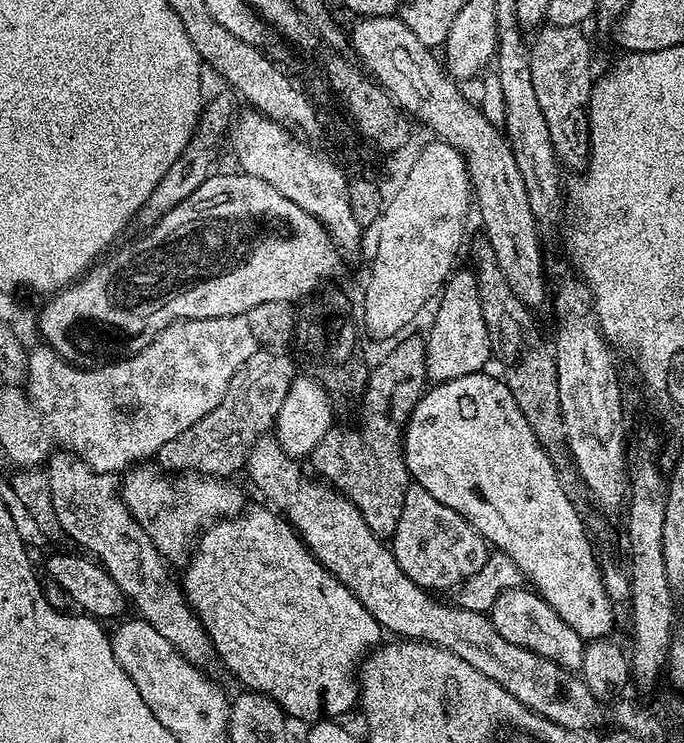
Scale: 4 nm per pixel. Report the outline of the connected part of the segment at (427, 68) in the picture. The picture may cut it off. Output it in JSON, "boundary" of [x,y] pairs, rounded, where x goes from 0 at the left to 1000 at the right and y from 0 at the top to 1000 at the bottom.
{"boundary":[[[575,19],[570,22],[535,22],[522,26],[519,31],[520,34],[516,35],[515,40],[512,39],[512,65],[513,69],[518,67],[523,74],[526,74],[528,82],[525,81],[525,85],[531,87],[531,90],[541,98],[542,106],[548,109],[548,112],[557,118],[560,118],[569,129],[572,129],[575,141],[577,141],[580,147],[589,148],[589,145],[592,145],[592,148],[598,151],[595,155],[601,157],[604,163],[607,163],[605,160],[615,162],[615,164],[620,166],[629,176],[632,176],[630,182],[636,184],[636,187],[649,188],[658,197],[664,197],[664,202],[670,202],[675,207],[675,213],[684,225],[684,238],[690,246],[690,262],[693,265],[694,284],[702,284],[702,296],[705,300],[708,300],[709,310],[706,314],[711,316],[711,322],[713,322],[716,328],[722,331],[725,351],[731,358],[734,358],[734,363],[746,380],[746,390],[751,390],[751,396],[757,396],[757,401],[766,409],[773,412],[785,412],[784,409],[792,408],[795,404],[795,345],[792,341],[789,341],[789,308],[792,307],[787,300],[781,285],[775,280],[775,271],[770,265],[769,249],[763,242],[762,230],[757,229],[757,222],[753,217],[751,207],[749,206],[749,199],[744,194],[743,184],[735,176],[732,176],[730,171],[725,174],[727,168],[721,166],[721,163],[709,159],[706,149],[703,149],[697,141],[694,145],[694,143],[690,141],[675,125],[673,125],[674,114],[655,101],[648,85],[645,85],[645,82],[640,79],[639,71],[633,69],[633,66],[621,62],[617,57],[611,57],[610,48],[599,42],[599,35],[589,32],[588,28],[585,28],[583,20]]]}

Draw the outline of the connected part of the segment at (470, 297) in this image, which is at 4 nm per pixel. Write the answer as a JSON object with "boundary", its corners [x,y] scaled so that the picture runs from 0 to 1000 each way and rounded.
{"boundary":[[[662,365],[642,394],[643,410],[632,425],[632,437],[623,445],[620,470],[623,471],[623,493],[626,511],[648,514],[675,509],[681,503],[709,499],[712,485],[721,483],[719,462],[711,439],[711,428],[705,428],[705,412],[699,401],[694,365]]]}

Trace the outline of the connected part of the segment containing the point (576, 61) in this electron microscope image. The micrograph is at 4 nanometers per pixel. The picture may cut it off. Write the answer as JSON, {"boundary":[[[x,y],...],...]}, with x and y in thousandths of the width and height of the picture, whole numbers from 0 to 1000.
{"boundary":[[[797,31],[782,44],[784,55],[776,55],[773,86],[775,106],[779,110],[782,131],[787,135],[788,147],[803,172],[803,186],[813,214],[826,227],[852,227],[860,218],[863,203],[863,179],[860,175],[860,139],[865,131],[865,59],[852,48],[846,36],[819,35]]]}

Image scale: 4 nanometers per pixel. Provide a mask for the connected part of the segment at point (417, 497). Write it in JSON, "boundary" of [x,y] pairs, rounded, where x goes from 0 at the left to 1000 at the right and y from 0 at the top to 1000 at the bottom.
{"boundary":[[[599,654],[594,659],[588,697],[582,697],[570,736],[589,771],[608,787],[627,794],[658,794],[670,789],[708,762],[716,744],[712,728],[681,703],[678,694],[629,670],[629,665],[613,654]]]}

